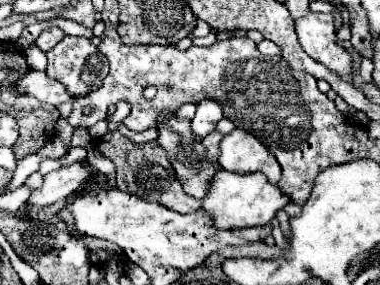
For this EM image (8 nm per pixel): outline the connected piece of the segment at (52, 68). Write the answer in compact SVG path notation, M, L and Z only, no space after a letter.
M66 36L52 50L48 50L46 56L48 56L46 74L50 78L62 82L66 86L66 90L68 90L70 96L84 96L84 94L88 94L92 90L98 90L102 86L102 80L106 78L108 60L84 36Z

